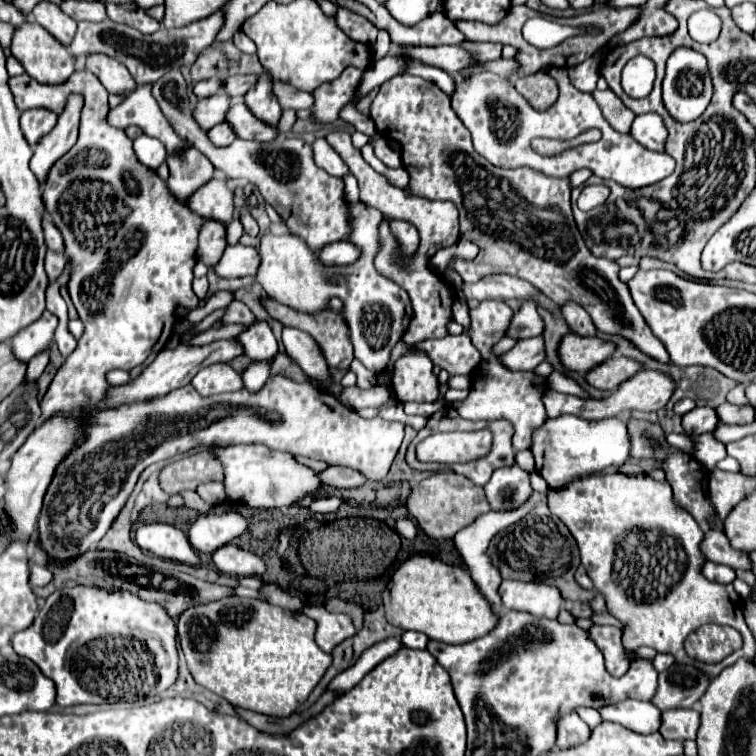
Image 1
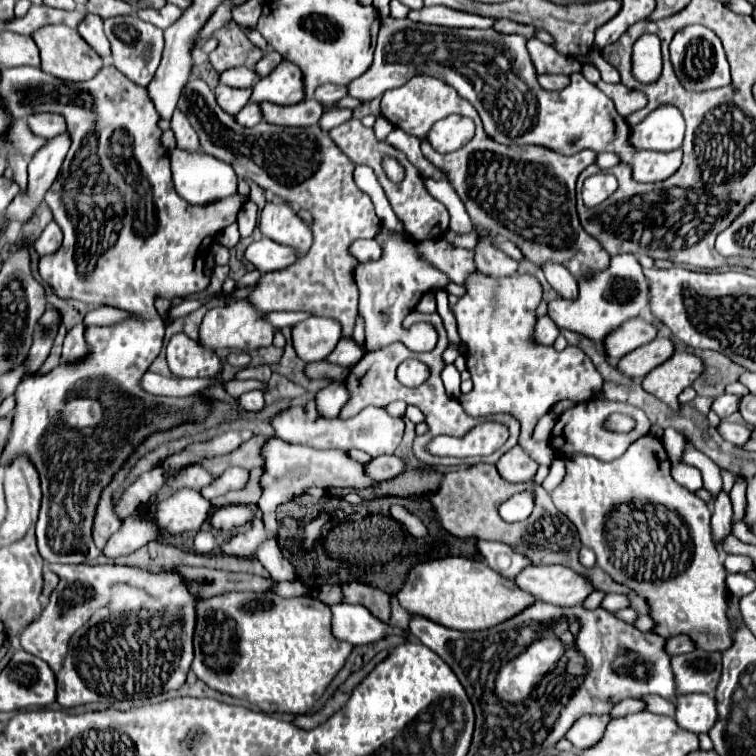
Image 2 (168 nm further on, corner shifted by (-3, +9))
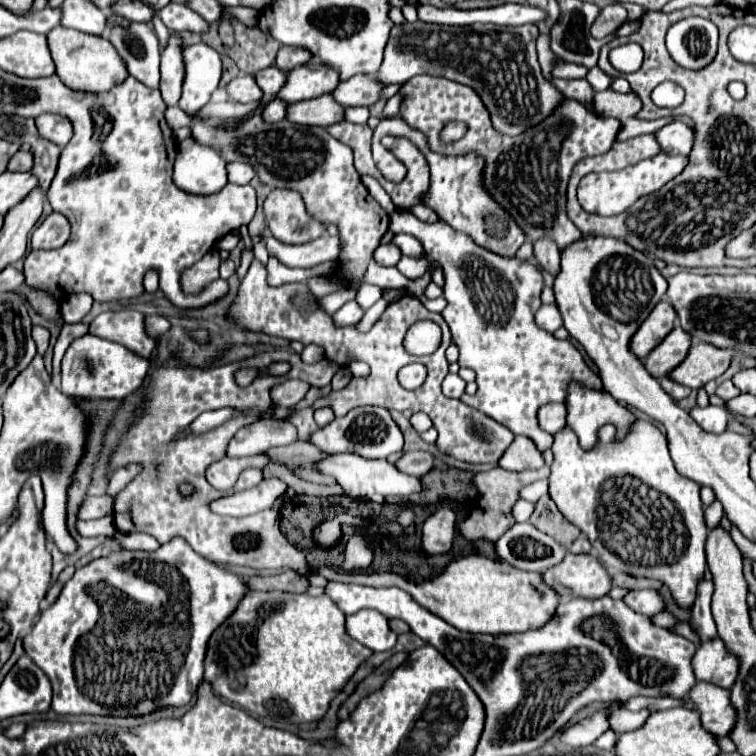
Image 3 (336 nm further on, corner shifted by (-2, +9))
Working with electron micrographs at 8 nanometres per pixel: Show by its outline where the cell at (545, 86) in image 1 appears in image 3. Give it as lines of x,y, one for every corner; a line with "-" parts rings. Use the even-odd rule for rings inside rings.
554,79
552,85
564,95
564,97
570,97
570,99
576,99
578,103
586,105
586,103
592,103
594,99
594,89
590,87
590,83
586,79
576,79
576,81
566,81
566,79

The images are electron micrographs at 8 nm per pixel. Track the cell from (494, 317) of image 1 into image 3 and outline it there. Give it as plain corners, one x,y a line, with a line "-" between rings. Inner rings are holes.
396,209
390,215
390,231
392,233
410,233
414,235
426,249
426,255
440,263
444,271
444,297
448,305
442,311
444,321
448,323
452,331
452,341
460,351
458,365
470,367
476,371
476,383
478,393
472,397
464,397
470,407
476,407
478,411
484,411
488,417
496,419
498,423
506,425
514,435
526,435
530,437
540,451
546,451
552,445
552,435
542,431
536,419
538,409
544,403
552,401
564,401
566,385
568,381
580,381
588,387
602,389
600,377
594,375
588,365
584,363
580,351
566,339
560,341
552,333
536,327
534,313
540,309
540,293
542,293
542,273
536,265
530,261
518,259
518,257
502,257
496,255
480,245
476,245
468,235
448,227
444,221
436,223
424,223
416,219
412,213

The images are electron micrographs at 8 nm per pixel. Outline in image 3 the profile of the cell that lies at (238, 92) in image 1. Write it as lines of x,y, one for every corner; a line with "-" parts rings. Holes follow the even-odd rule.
280,47
278,57
276,57
276,67
282,71
292,71
298,65
304,65
312,59
312,53
302,49
302,47

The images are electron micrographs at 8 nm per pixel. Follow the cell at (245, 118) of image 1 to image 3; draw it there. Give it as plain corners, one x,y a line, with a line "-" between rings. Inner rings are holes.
320,95
316,99
292,103
292,111
288,111
288,119
300,125
318,125
328,127
344,121
344,107
332,95

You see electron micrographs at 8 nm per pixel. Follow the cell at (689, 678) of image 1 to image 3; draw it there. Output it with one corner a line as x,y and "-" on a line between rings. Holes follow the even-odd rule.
714,637
702,641
692,659
692,667
696,679
708,679
710,683
730,689
738,677
740,659
728,651
720,637

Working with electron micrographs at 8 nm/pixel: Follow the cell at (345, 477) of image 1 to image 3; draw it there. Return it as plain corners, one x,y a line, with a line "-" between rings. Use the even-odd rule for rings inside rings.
410,451
410,453
404,453
404,457
396,463
396,467
400,467
408,475
424,477
434,467
434,455
426,451

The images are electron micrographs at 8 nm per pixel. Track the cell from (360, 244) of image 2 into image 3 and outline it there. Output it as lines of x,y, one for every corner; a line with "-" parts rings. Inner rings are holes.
380,245
376,251
374,251
374,259
380,263
380,265
396,265
400,259
402,259
402,251
396,247
396,245

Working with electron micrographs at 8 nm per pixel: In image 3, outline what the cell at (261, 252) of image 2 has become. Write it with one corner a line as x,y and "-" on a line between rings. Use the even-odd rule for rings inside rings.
266,235
264,241
268,243
268,253
276,255
288,267
310,269
320,263
338,259
342,251
340,237
332,237
332,235
322,235
320,239
306,245
286,245
274,239
272,235

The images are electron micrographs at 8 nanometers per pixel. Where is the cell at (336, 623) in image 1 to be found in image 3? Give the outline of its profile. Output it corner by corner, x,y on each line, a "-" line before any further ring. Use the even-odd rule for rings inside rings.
364,609
348,615
346,627
352,639
360,641
372,651
390,651
396,645
396,633
390,629
388,619
378,611

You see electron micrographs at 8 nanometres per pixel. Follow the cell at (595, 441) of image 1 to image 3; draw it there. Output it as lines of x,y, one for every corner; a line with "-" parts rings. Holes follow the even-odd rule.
568,383
566,409
568,425
578,435
584,449
596,445
598,427
604,423
614,423
620,427
620,433
624,433
636,421
634,413
624,409
610,393
590,389
582,383

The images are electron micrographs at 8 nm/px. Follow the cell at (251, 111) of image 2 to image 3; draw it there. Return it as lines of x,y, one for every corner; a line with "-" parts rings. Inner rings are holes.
274,99
262,113
264,121
268,123
278,123
278,121
284,121
288,115
288,103
282,101
282,99

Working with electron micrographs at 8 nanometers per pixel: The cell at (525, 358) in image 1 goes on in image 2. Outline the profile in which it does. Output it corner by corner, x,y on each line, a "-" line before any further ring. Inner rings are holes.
545,315
537,321
535,331
533,331
533,341
537,345
553,345
555,339
559,337
559,327

